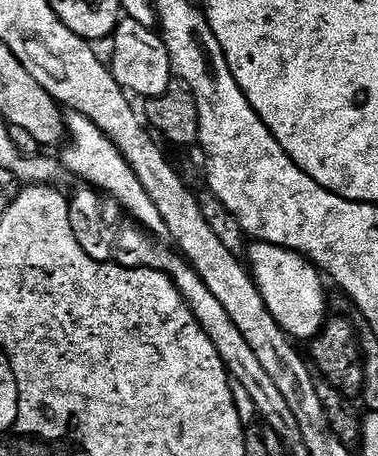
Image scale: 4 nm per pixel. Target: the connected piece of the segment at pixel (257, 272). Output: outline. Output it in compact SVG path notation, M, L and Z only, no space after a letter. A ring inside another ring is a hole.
M254 241L247 250L247 266L271 316L275 316L275 320L290 339L312 340L320 334L321 327L327 321L324 286L326 283L321 271L309 259L282 246Z

